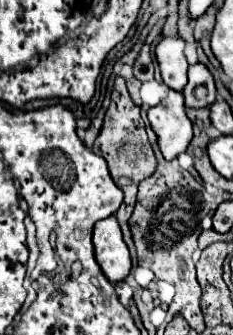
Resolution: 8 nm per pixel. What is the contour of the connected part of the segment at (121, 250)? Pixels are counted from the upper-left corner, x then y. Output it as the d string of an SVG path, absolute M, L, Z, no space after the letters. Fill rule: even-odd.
M110 215L94 225L94 253L110 283L126 279L132 269L132 259L128 245L122 239L116 215Z

